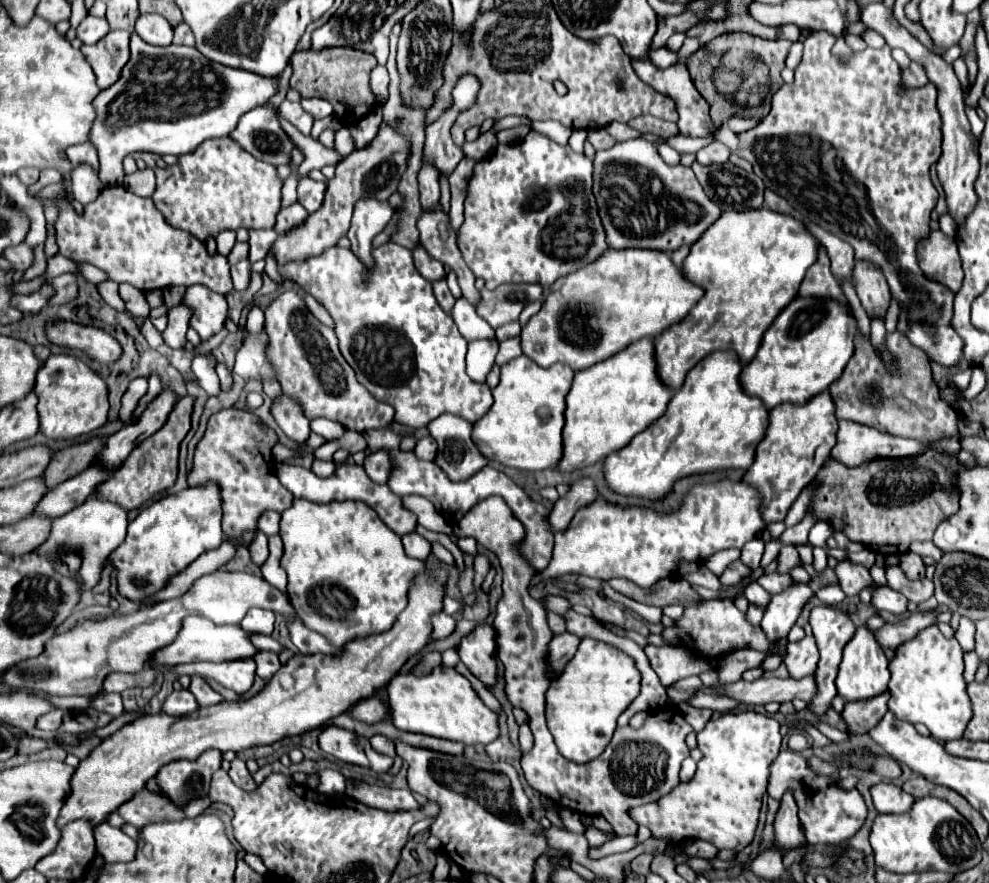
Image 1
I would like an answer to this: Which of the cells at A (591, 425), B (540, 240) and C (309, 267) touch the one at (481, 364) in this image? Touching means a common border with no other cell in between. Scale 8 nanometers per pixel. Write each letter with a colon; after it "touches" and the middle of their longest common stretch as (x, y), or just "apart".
A: apart
B: apart
C: touches (465, 367)

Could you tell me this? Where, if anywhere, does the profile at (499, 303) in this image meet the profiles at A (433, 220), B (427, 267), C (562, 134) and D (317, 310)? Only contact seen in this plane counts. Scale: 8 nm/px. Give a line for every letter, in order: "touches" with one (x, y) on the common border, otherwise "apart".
A: touches (479, 299)
B: apart
C: apart
D: apart

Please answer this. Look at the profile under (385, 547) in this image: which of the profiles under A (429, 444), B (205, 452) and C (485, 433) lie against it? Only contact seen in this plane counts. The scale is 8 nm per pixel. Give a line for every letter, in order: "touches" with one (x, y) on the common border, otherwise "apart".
A: apart
B: touches (288, 507)
C: apart

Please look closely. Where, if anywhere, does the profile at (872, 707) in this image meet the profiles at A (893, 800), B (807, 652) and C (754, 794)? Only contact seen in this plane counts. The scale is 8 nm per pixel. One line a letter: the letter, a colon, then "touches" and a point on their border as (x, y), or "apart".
A: apart
B: apart
C: apart

